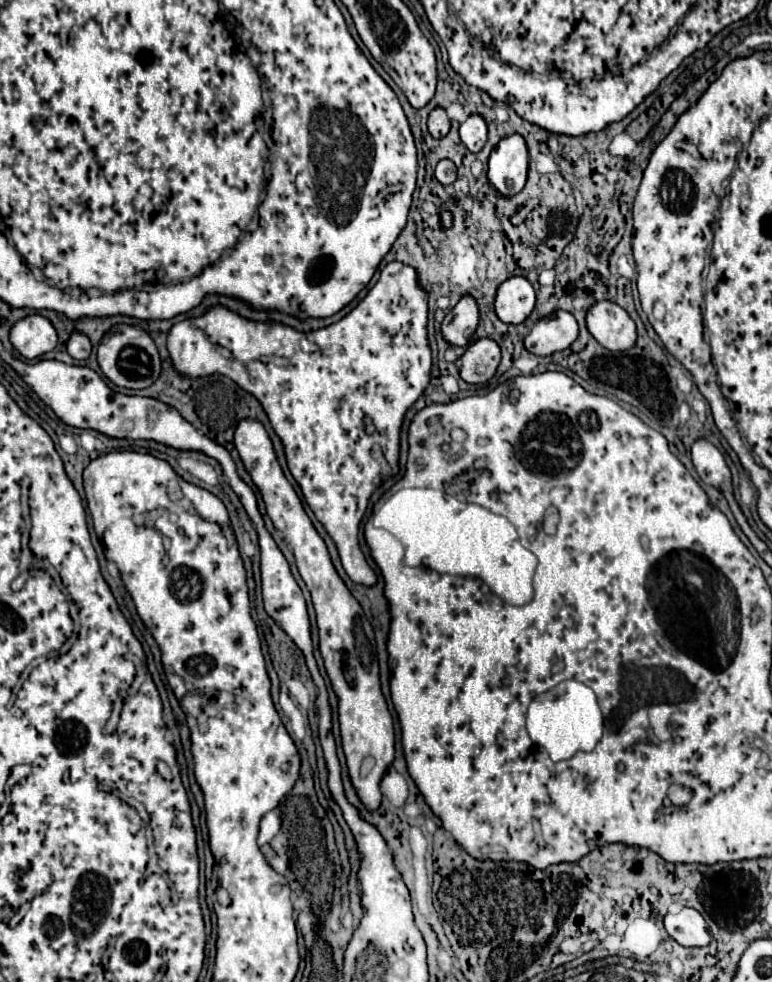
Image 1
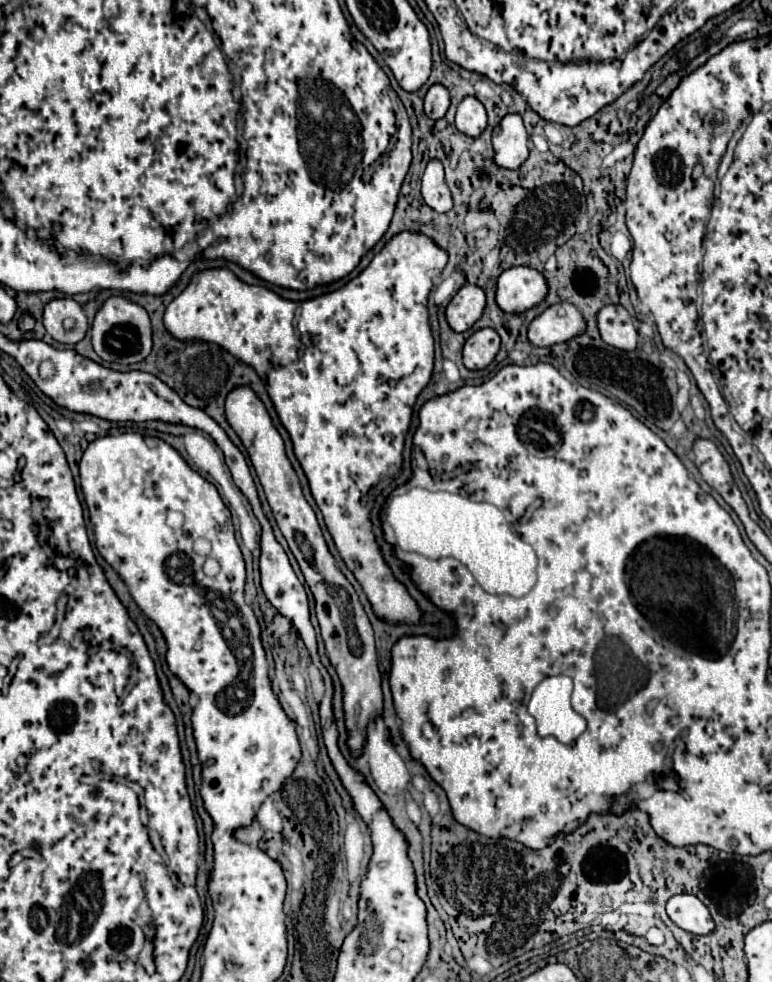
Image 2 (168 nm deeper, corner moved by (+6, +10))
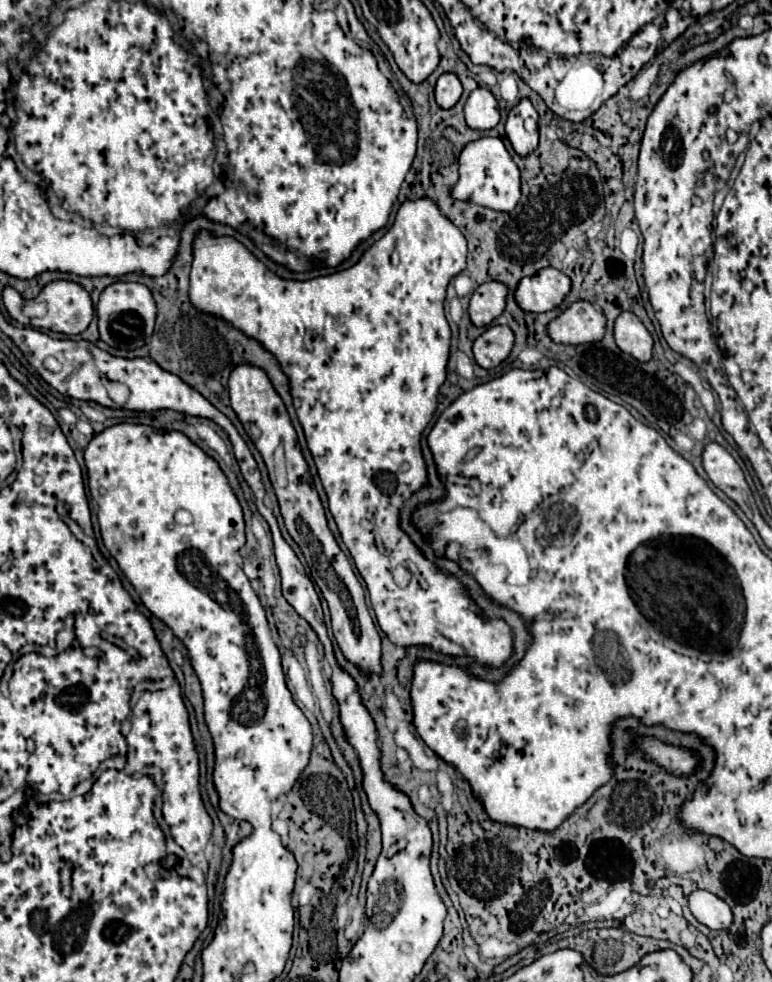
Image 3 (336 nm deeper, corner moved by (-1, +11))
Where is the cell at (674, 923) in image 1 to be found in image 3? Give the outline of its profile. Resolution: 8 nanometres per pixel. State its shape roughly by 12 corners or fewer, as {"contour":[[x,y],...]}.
{"contour":[[710,891],[688,899],[694,917],[710,929],[728,929],[732,911]]}

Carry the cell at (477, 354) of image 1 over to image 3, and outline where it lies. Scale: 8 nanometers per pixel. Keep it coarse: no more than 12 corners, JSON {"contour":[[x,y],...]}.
{"contour":[[492,325],[474,341],[476,363],[498,367],[514,345],[512,329]]}

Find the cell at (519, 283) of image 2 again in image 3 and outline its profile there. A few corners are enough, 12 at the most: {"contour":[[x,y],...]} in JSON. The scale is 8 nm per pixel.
{"contour":[[546,267],[524,277],[516,301],[524,311],[550,311],[570,291],[570,277]]}

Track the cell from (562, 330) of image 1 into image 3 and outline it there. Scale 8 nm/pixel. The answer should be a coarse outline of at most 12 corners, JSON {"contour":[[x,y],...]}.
{"contour":[[588,301],[572,303],[548,325],[556,343],[596,343],[606,317]]}

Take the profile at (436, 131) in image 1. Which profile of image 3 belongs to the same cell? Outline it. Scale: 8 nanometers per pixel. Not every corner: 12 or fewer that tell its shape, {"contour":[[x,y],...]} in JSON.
{"contour":[[454,73],[440,75],[436,103],[450,109],[462,95],[462,83]]}

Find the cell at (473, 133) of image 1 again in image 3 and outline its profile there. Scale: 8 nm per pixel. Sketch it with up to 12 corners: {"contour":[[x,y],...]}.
{"contour":[[490,89],[472,91],[464,105],[466,123],[488,131],[500,121]]}

